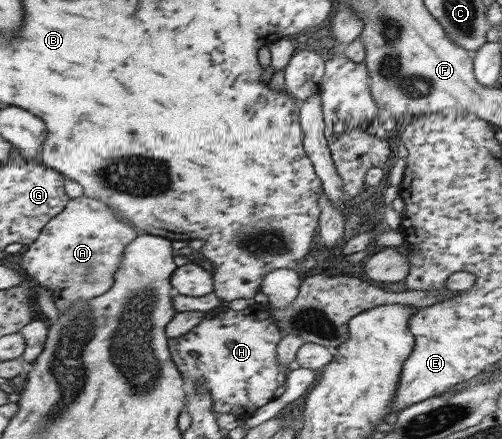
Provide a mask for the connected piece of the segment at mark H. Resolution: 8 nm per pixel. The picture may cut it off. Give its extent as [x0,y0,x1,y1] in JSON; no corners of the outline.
[171,305,289,421]

